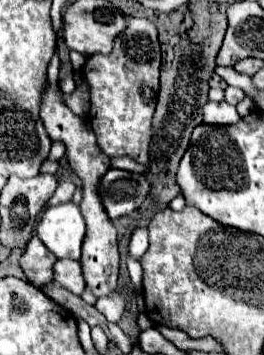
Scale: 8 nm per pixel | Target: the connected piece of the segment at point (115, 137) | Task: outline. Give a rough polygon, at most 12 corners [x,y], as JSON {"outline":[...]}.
{"outline":[[133,18],[87,58],[101,150],[149,162],[161,50]]}

